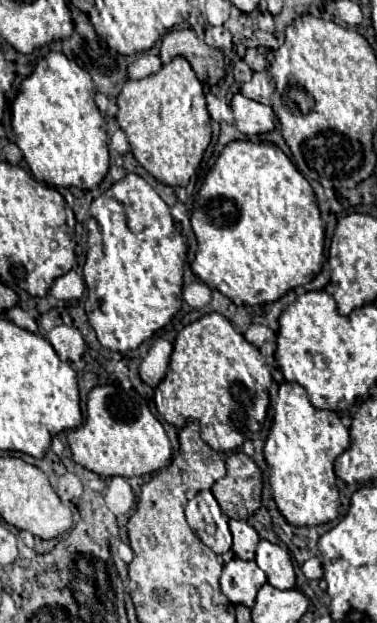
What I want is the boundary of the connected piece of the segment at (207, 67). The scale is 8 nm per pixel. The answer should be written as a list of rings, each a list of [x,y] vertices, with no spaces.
[[[194,29],[170,31],[162,37],[162,47],[160,47],[162,63],[170,63],[176,55],[188,59],[196,77],[204,85],[216,85],[224,77],[222,51],[212,49],[204,41],[200,41]]]

